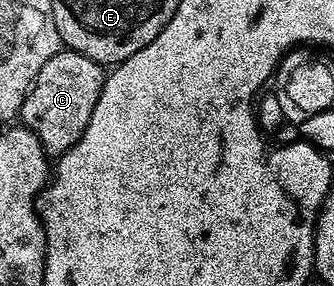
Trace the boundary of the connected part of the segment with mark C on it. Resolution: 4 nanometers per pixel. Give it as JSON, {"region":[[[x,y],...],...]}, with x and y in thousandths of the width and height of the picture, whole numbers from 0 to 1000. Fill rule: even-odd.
{"region":[[[186,168],[180,185],[153,192],[153,206],[129,220],[129,248],[117,248],[105,290],[87,308],[63,367],[60,434],[123,490],[138,535],[195,535],[249,472],[272,388],[284,388],[284,360],[308,318],[317,266],[317,231],[284,206],[260,206],[260,192],[237,192],[222,171]]]}

